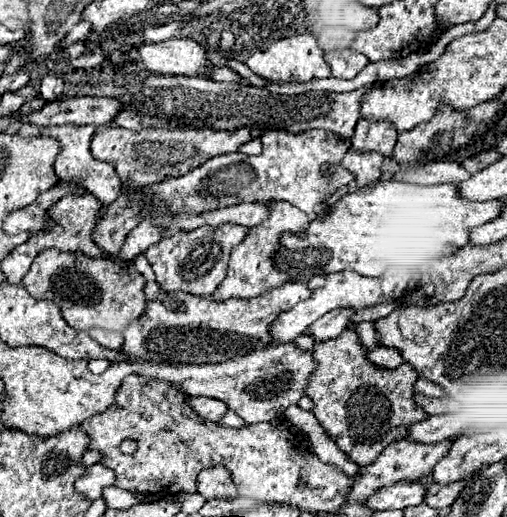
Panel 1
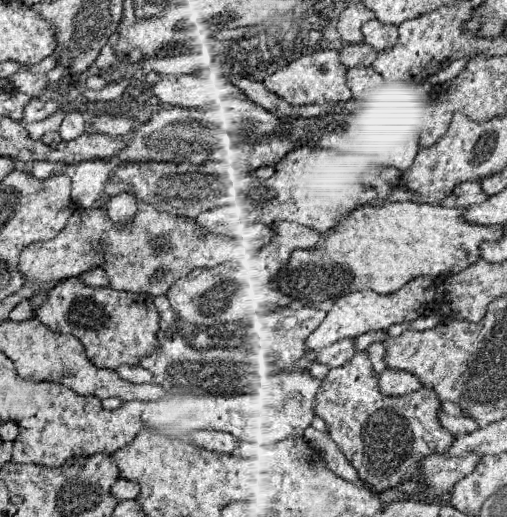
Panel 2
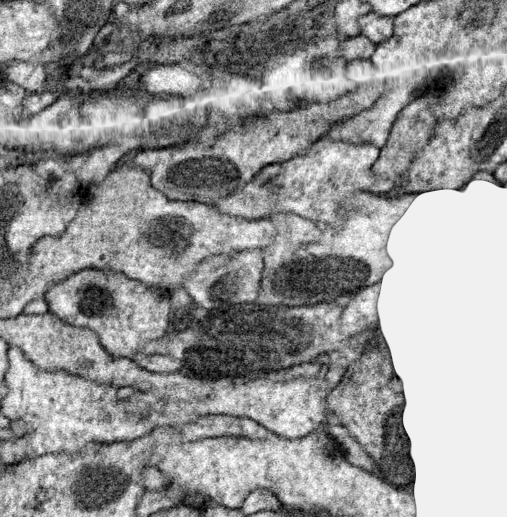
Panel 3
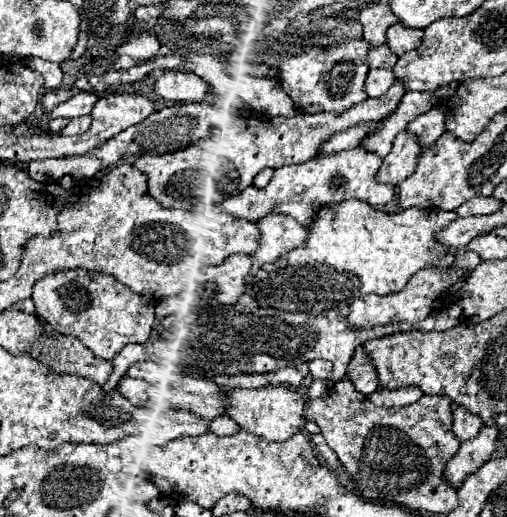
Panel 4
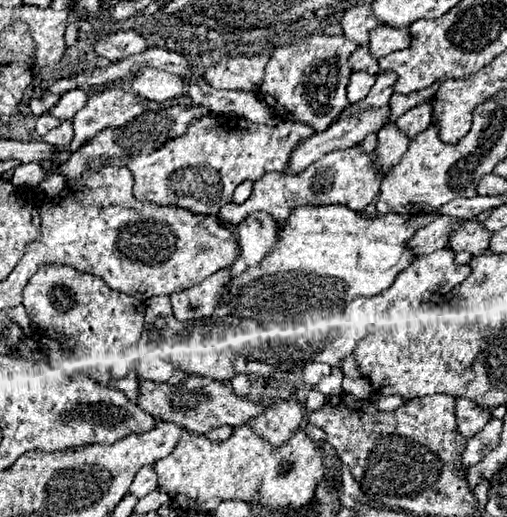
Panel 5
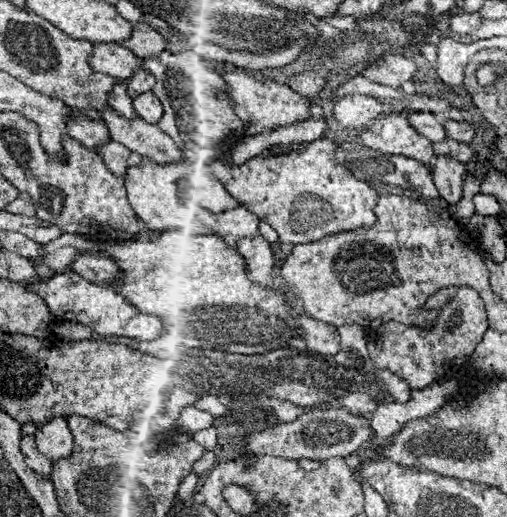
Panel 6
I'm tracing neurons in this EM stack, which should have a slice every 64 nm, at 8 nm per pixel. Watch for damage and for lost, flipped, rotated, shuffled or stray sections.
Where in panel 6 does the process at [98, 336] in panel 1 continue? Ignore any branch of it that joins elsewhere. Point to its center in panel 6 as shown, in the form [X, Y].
[356, 403]

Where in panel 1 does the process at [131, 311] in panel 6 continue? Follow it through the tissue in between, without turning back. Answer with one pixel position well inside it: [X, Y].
[342, 290]

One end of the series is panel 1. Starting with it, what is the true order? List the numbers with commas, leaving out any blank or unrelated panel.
1, 2, 3, 4, 5, 6

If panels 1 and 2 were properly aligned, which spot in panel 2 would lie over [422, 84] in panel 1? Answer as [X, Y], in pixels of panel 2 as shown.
[440, 104]

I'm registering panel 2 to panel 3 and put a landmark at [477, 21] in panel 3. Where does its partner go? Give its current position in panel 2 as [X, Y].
[482, 31]

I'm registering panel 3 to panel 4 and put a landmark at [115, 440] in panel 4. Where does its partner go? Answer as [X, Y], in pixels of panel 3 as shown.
[139, 436]

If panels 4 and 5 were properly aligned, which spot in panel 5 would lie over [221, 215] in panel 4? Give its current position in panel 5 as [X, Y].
[208, 225]

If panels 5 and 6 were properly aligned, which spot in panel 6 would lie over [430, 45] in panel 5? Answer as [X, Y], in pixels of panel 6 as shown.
[77, 65]

